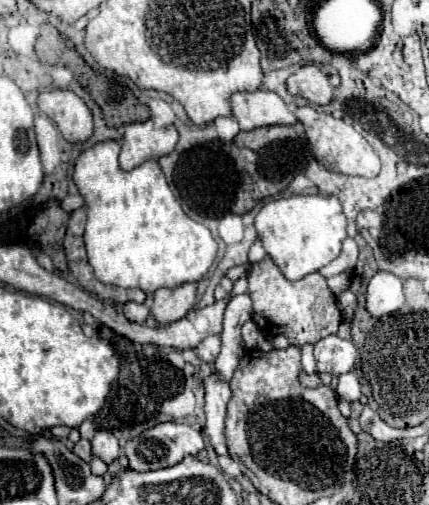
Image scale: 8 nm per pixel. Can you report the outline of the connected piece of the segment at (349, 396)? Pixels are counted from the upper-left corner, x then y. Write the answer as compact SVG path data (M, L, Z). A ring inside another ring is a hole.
M351 370L346 374L342 374L338 378L338 386L336 386L336 394L348 402L354 402L360 398L360 382L355 370Z

